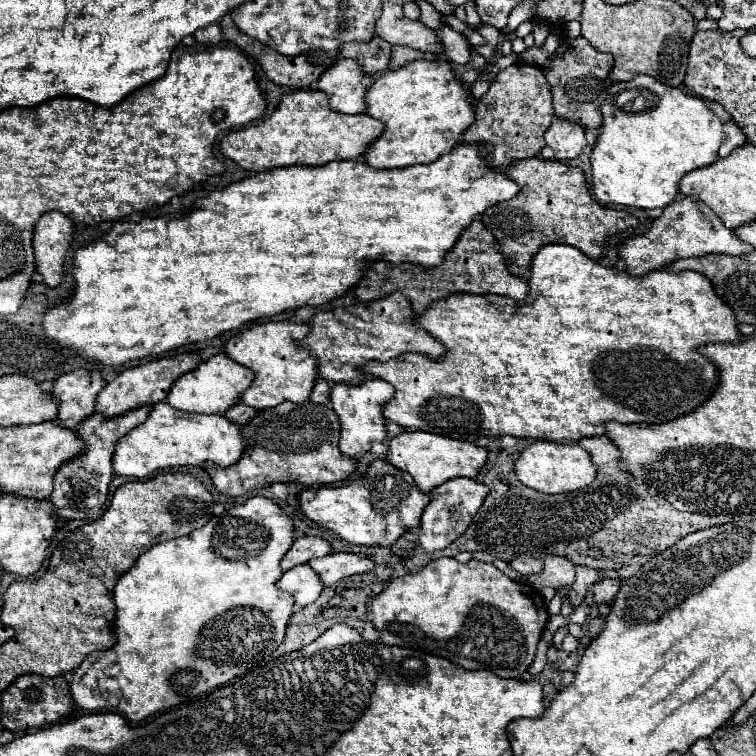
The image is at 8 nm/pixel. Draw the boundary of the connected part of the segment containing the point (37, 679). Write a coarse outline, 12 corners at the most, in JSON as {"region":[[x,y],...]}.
{"region":[[22,675],[6,689],[24,733],[74,709],[64,677]]}

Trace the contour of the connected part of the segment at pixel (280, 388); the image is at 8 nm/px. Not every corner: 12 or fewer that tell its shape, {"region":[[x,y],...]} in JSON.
{"region":[[258,323],[226,343],[252,369],[246,405],[304,403],[318,359],[296,345],[308,323]]}

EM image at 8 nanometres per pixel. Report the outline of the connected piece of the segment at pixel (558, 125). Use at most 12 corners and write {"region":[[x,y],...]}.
{"region":[[556,115],[544,133],[558,161],[578,157],[584,127]]}

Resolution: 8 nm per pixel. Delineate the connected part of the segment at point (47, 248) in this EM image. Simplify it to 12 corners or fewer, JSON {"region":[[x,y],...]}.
{"region":[[48,211],[34,229],[36,271],[48,287],[64,279],[72,221]]}

